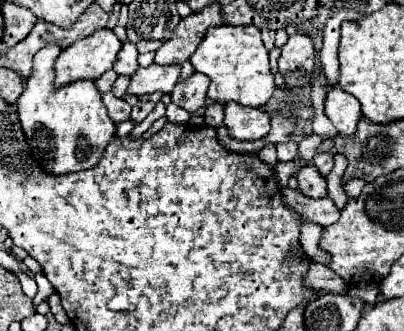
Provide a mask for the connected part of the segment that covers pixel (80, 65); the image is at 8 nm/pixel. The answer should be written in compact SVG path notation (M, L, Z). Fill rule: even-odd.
M113 29L95 31L87 39L79 39L73 47L63 49L55 63L55 85L67 85L75 79L99 79L107 69L113 67L117 53L123 43L113 33Z

